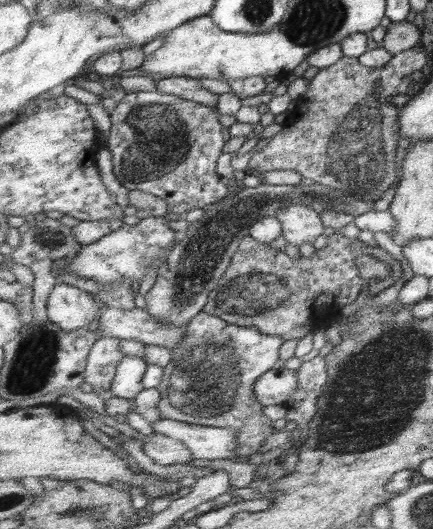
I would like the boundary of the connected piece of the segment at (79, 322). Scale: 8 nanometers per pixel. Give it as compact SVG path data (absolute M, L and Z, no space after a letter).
M56 283L46 304L48 319L67 332L94 324L99 309L93 294L68 283Z

